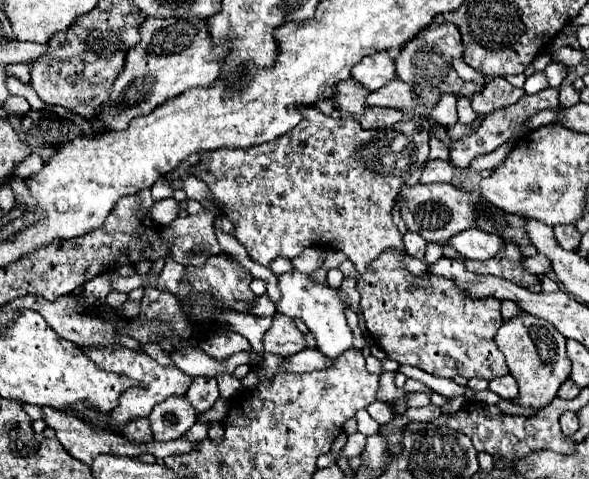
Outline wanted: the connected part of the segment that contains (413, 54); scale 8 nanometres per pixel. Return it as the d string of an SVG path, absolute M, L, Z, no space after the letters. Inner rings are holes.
M432 23L430 27L420 31L412 41L408 41L404 45L400 55L396 57L396 75L398 75L398 79L410 83L414 87L414 93L424 99L422 109L432 107L440 99L442 93L472 97L476 91L484 89L484 85L490 79L486 79L486 81L462 81L452 67L452 59L462 57L462 53L464 53L464 47L462 47L460 33L458 33L456 25L452 25L452 23L442 23L442 25Z

